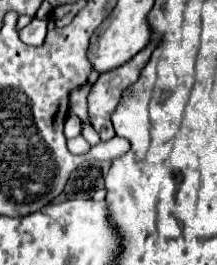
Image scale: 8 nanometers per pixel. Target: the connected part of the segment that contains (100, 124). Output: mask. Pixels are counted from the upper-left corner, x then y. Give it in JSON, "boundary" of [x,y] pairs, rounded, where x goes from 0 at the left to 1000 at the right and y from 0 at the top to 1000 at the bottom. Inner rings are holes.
{"boundary":[[[724,143],[696,151],[585,242],[465,279],[456,302],[429,317],[410,347],[410,445],[419,445],[419,475],[456,498],[465,528],[512,528],[530,513],[512,430],[548,400],[567,347],[604,317],[622,317],[631,294],[650,287],[650,257],[668,257],[705,181],[724,181],[724,158],[733,158]]]}

